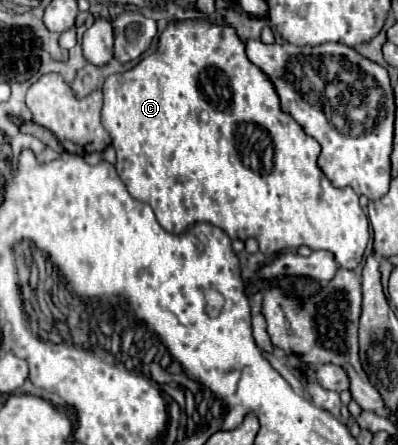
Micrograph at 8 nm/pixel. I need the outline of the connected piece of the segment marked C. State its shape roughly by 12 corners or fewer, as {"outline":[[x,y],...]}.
{"outline":[[170,22],[108,76],[132,198],[260,252],[360,264],[334,188],[234,28]]}

